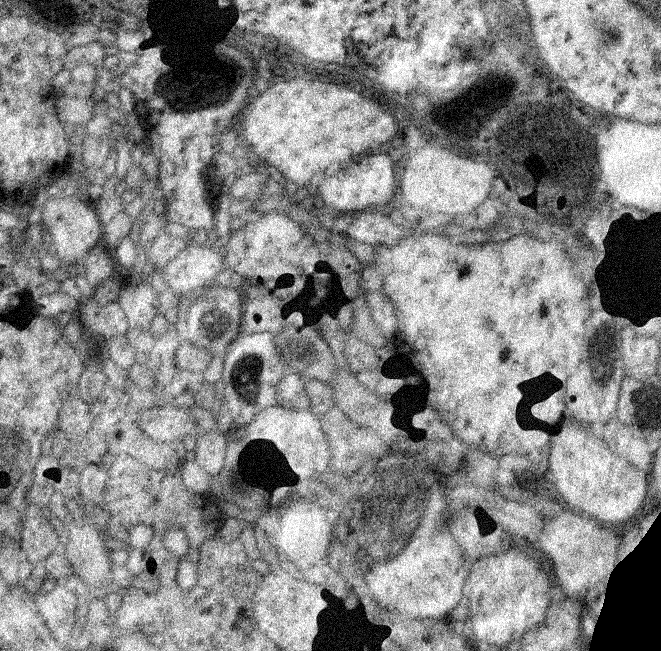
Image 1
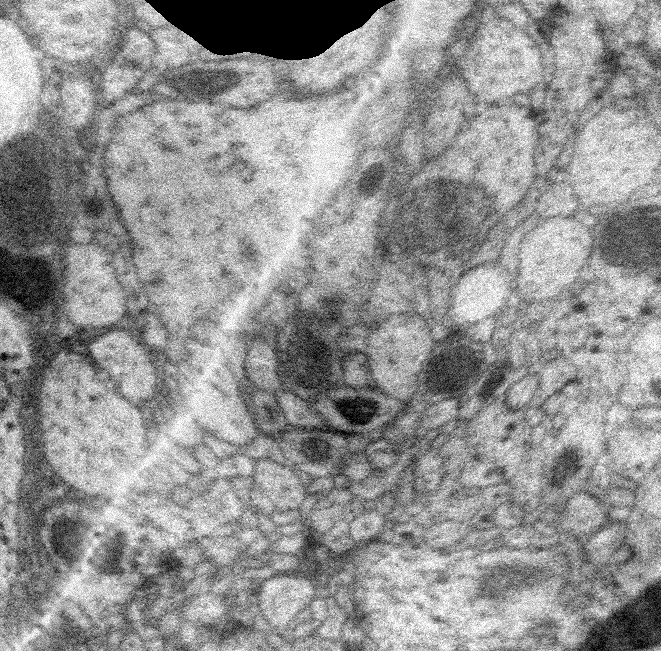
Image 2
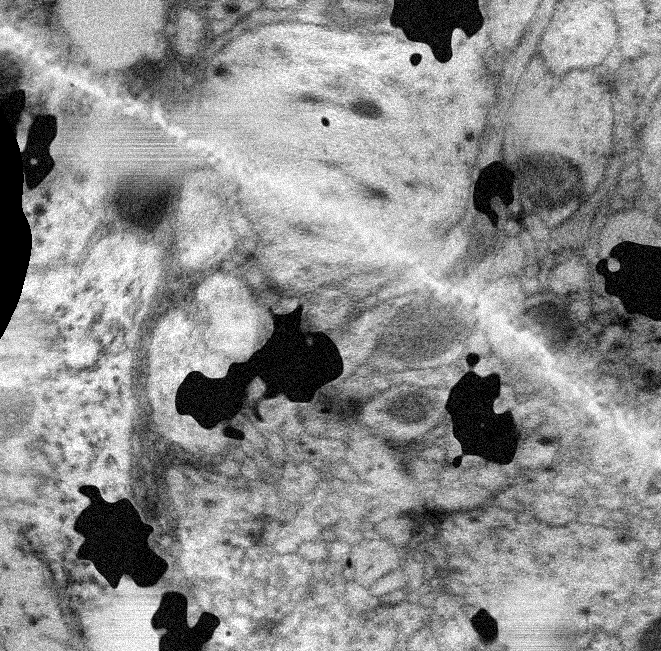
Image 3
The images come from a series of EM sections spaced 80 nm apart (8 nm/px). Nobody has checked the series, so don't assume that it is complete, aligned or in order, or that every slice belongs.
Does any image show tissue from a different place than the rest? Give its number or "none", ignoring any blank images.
none

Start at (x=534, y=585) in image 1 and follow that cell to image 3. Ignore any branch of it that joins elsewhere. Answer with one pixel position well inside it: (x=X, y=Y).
(x=579, y=33)

